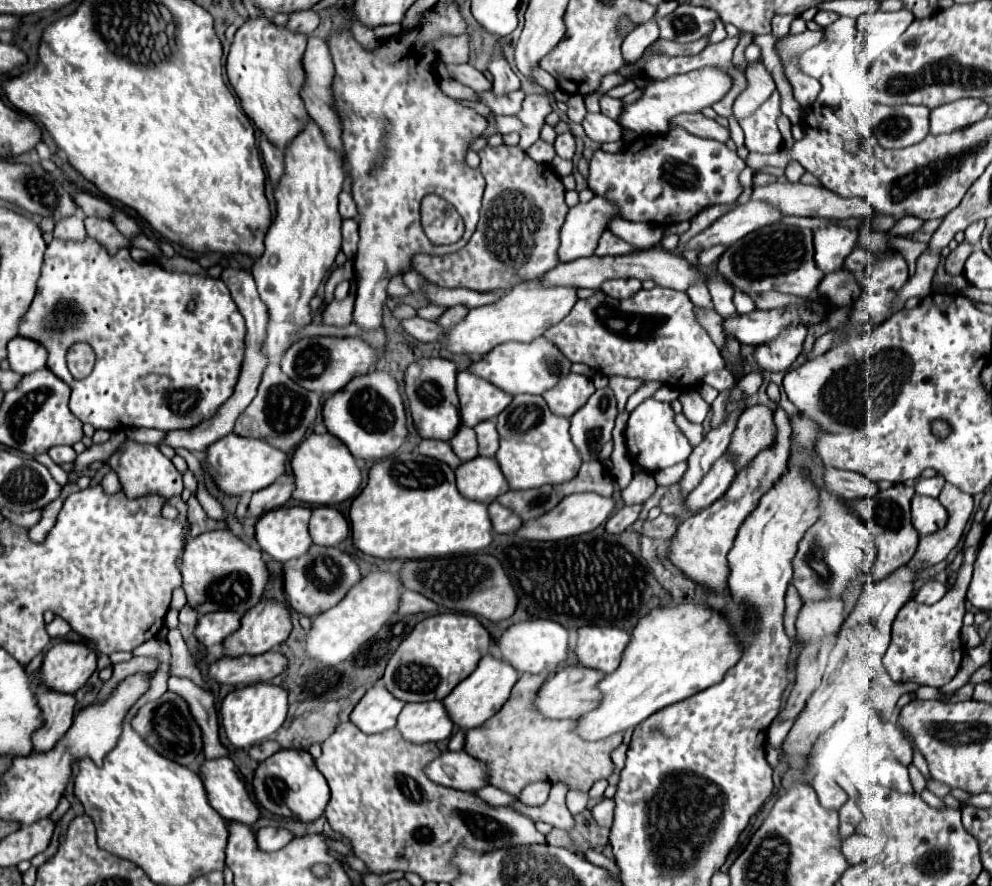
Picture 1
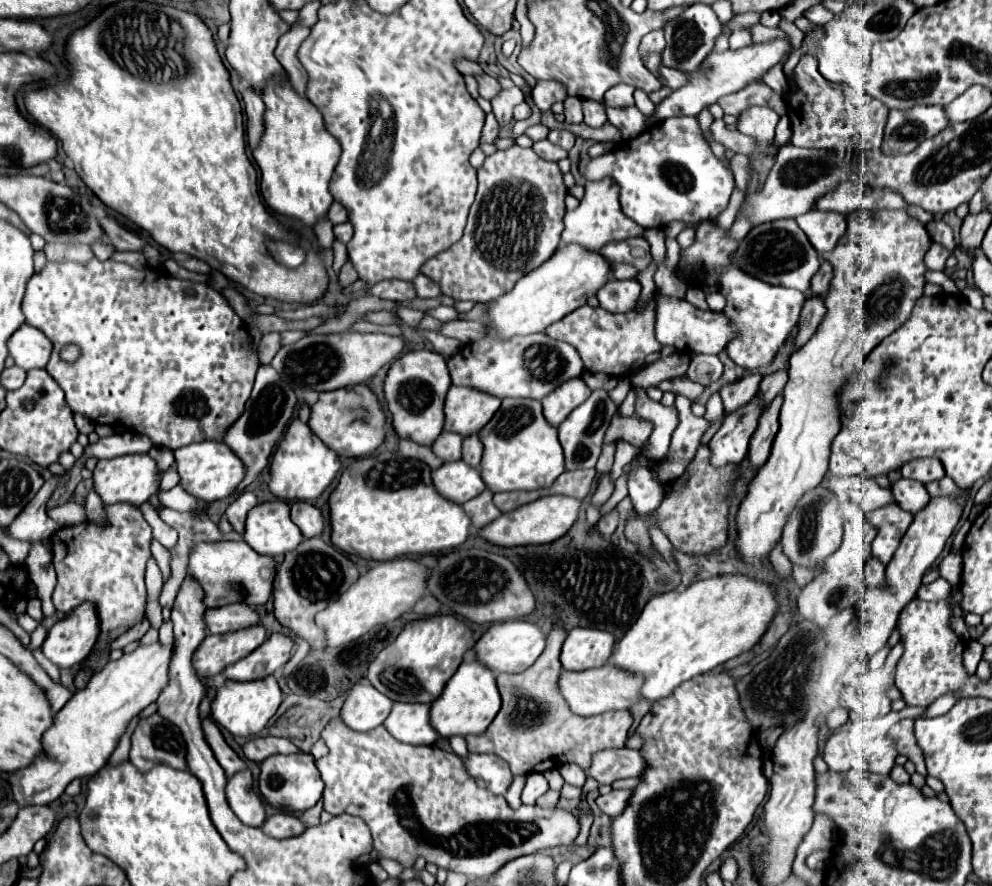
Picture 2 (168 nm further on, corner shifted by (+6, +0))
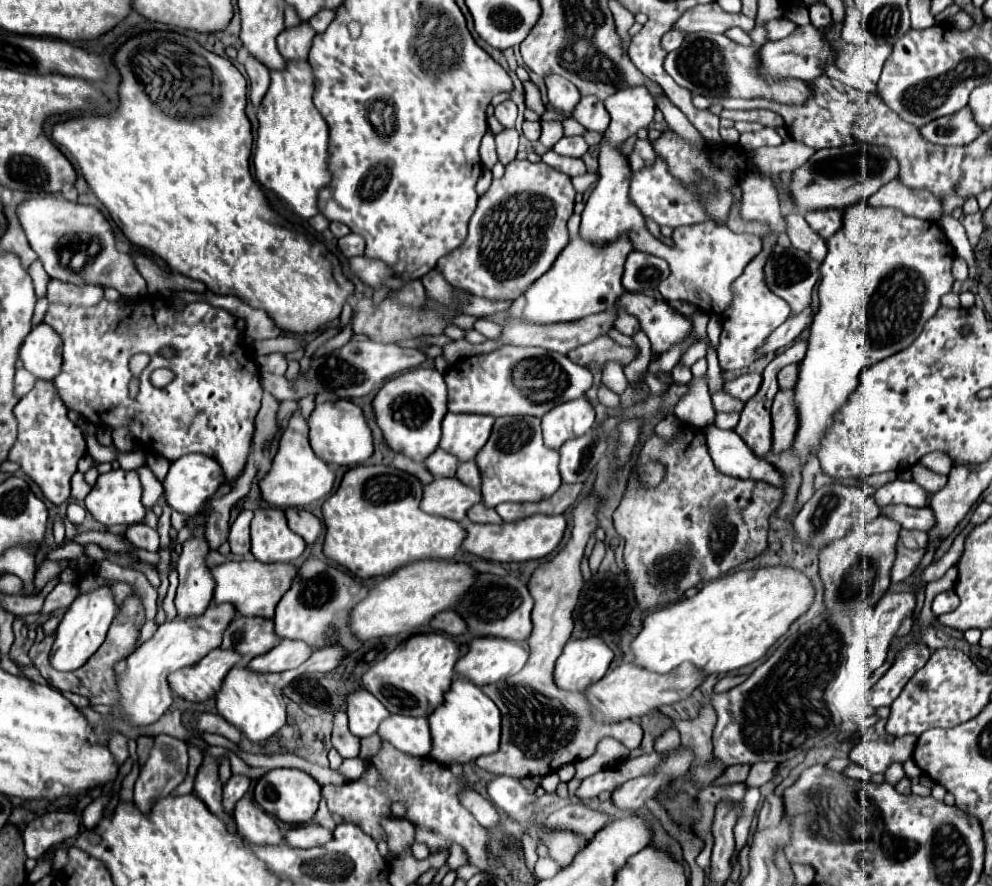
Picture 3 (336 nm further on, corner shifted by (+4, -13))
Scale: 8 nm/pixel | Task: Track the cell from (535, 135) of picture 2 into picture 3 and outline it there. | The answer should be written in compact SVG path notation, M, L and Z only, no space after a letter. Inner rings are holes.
M542 122L542 134L538 140L546 148L552 148L560 138L562 138L562 124L560 122Z

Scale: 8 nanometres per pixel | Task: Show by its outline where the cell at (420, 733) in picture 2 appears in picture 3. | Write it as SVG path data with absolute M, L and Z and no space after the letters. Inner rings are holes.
M390 716L382 722L378 736L390 742L400 752L412 756L428 756L432 750L432 736L426 718L410 718L410 716Z

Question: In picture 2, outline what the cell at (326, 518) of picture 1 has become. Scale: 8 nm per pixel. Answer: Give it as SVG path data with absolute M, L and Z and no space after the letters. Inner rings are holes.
M296 501L290 505L290 513L292 513L292 521L300 527L304 537L318 537L322 533L324 519L322 519L322 513L314 505Z

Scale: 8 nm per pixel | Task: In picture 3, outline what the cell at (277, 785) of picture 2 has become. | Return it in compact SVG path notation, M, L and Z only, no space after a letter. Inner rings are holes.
M274 768L274 770L266 772L254 788L254 800L258 802L258 806L262 810L266 810L270 816L274 816L282 822L288 822L288 824L312 822L312 818L318 810L320 798L322 798L320 784L310 774L296 770L296 768Z

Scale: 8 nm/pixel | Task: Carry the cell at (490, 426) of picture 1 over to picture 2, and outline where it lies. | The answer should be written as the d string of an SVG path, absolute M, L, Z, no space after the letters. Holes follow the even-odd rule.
M478 435L466 437L462 443L462 461L472 467L480 467L480 459L482 459L482 443Z

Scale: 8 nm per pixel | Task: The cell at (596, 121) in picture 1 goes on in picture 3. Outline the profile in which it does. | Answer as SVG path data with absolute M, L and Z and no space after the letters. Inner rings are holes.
M582 98L572 114L586 130L594 130L604 134L604 130L610 124L610 116L598 98Z

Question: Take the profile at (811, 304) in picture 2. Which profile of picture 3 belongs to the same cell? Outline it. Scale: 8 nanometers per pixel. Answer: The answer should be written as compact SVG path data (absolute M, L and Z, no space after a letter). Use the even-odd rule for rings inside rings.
M798 340L798 342L794 342L790 348L786 348L782 354L778 354L778 356L766 366L766 370L764 370L764 374L762 374L764 380L762 380L760 390L756 392L754 398L750 398L750 400L744 404L744 410L740 412L740 422L738 422L738 426L734 428L734 432L736 432L736 434L748 444L748 448L750 448L754 454L758 454L760 458L770 452L770 442L772 442L772 438L770 438L770 408L772 408L772 400L774 400L774 396L776 396L776 392L778 392L776 374L778 374L786 364L798 364L798 362L802 362L806 350L808 350L808 342L806 342L806 340Z

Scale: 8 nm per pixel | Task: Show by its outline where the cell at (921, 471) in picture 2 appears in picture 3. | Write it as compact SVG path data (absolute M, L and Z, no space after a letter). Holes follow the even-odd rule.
M926 454L926 458L922 458L920 464L936 474L942 474L942 476L948 476L950 468L952 468L950 458L946 458L946 454Z

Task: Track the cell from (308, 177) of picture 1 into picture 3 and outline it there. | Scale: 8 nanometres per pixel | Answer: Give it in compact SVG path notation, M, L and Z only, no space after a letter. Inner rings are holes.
M288 62L284 70L270 74L272 84L258 108L258 140L254 150L254 174L264 190L272 192L288 212L310 220L318 214L318 194L332 182L328 168L328 124L312 104L312 68L308 62Z

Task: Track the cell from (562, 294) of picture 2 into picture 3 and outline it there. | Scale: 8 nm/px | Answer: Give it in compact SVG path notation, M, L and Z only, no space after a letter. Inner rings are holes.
M572 238L556 258L554 266L526 290L522 320L528 324L574 322L610 310L624 294L620 280L626 254L630 254L626 242L614 242L614 246L606 246L606 250L594 250L594 246L586 246L582 238Z

